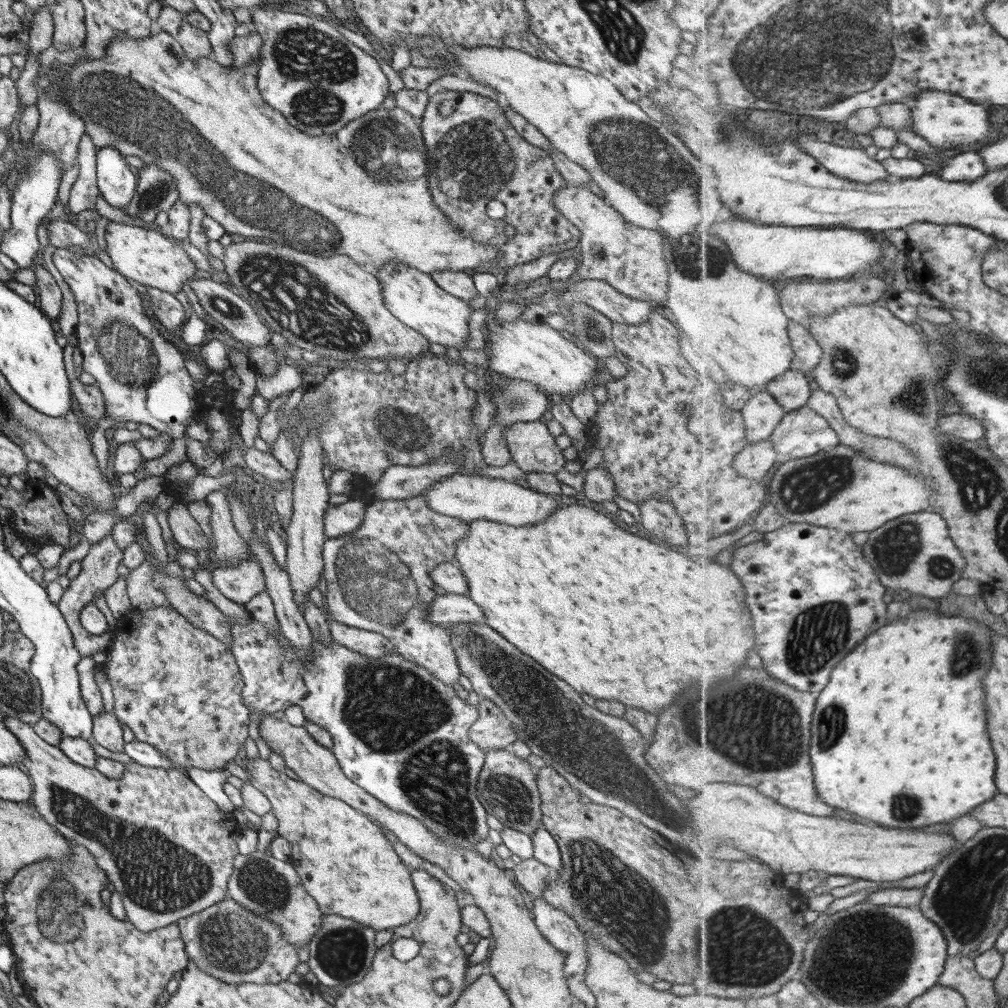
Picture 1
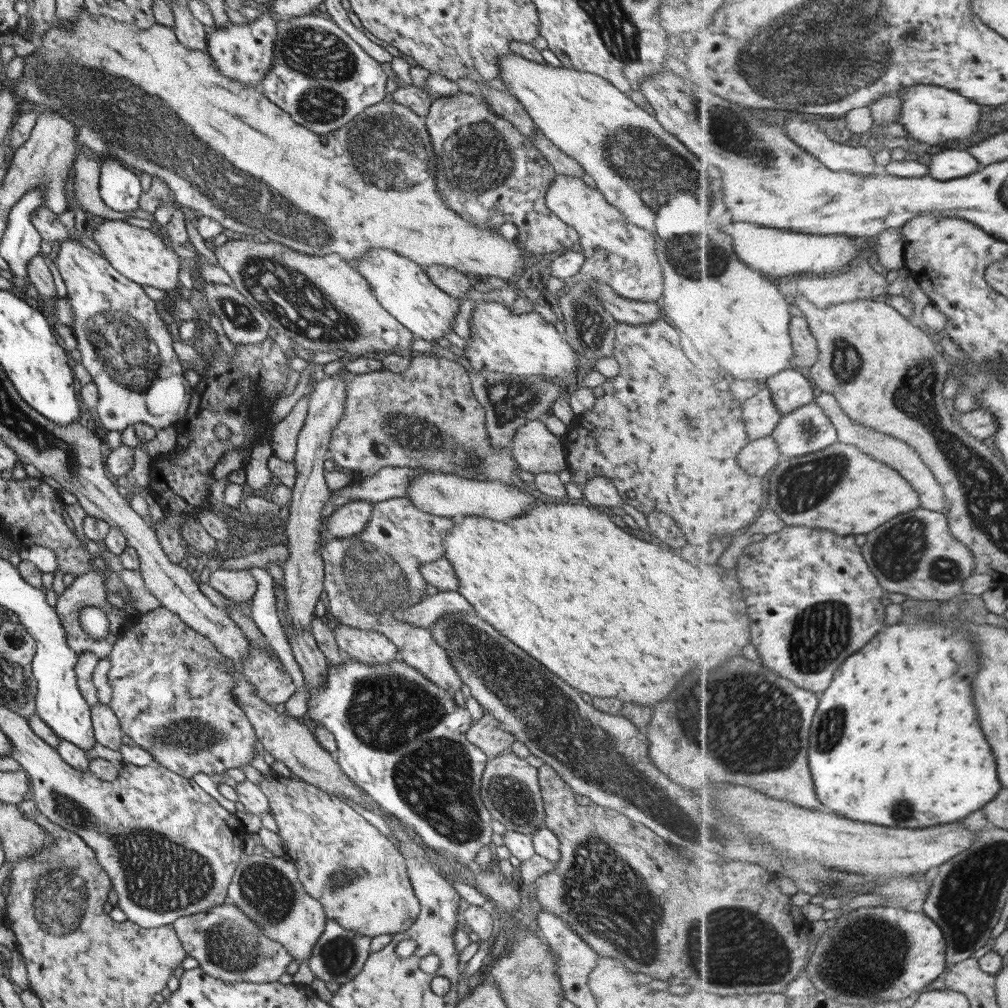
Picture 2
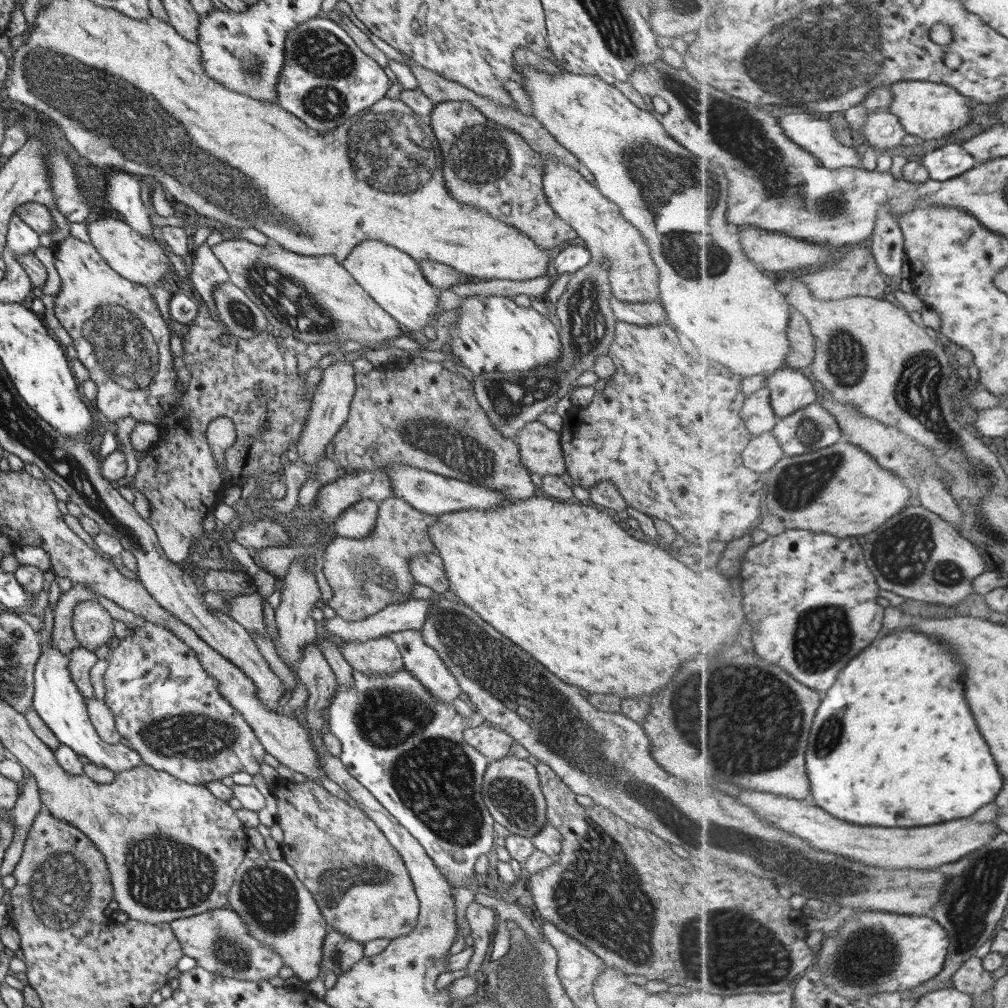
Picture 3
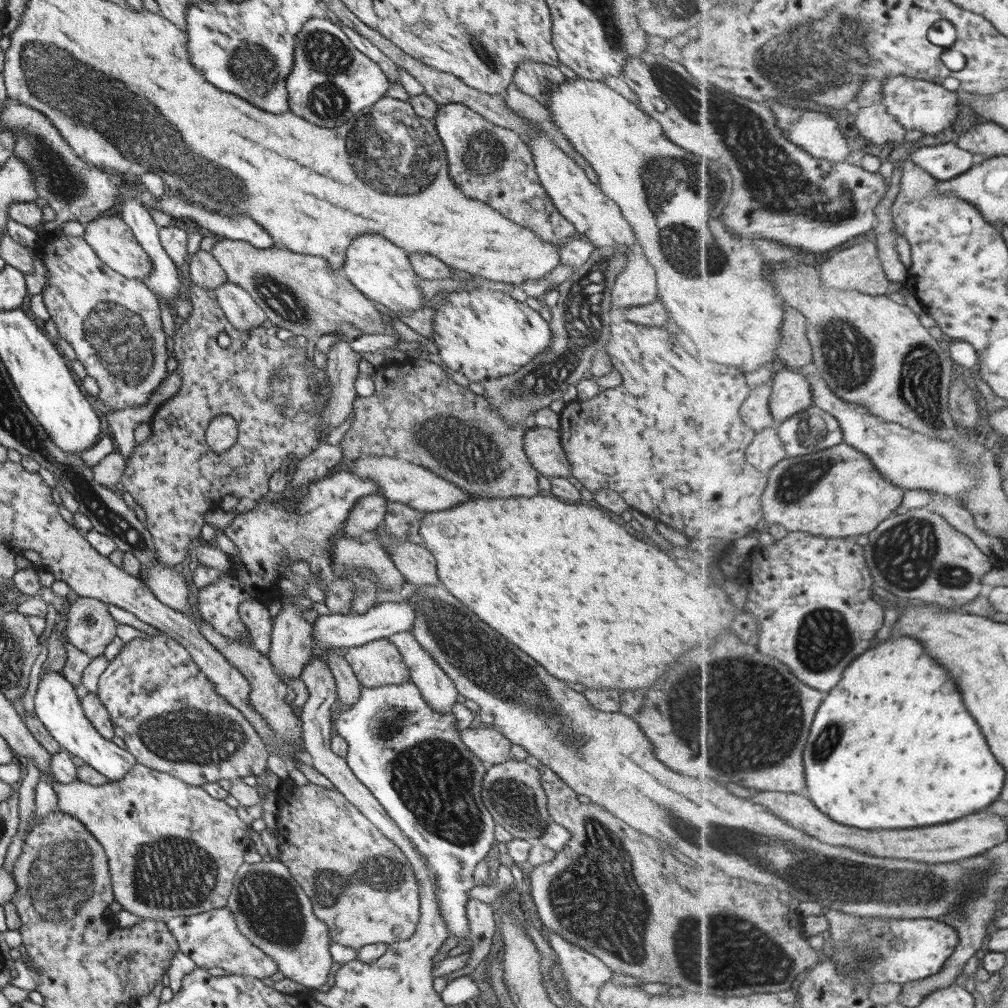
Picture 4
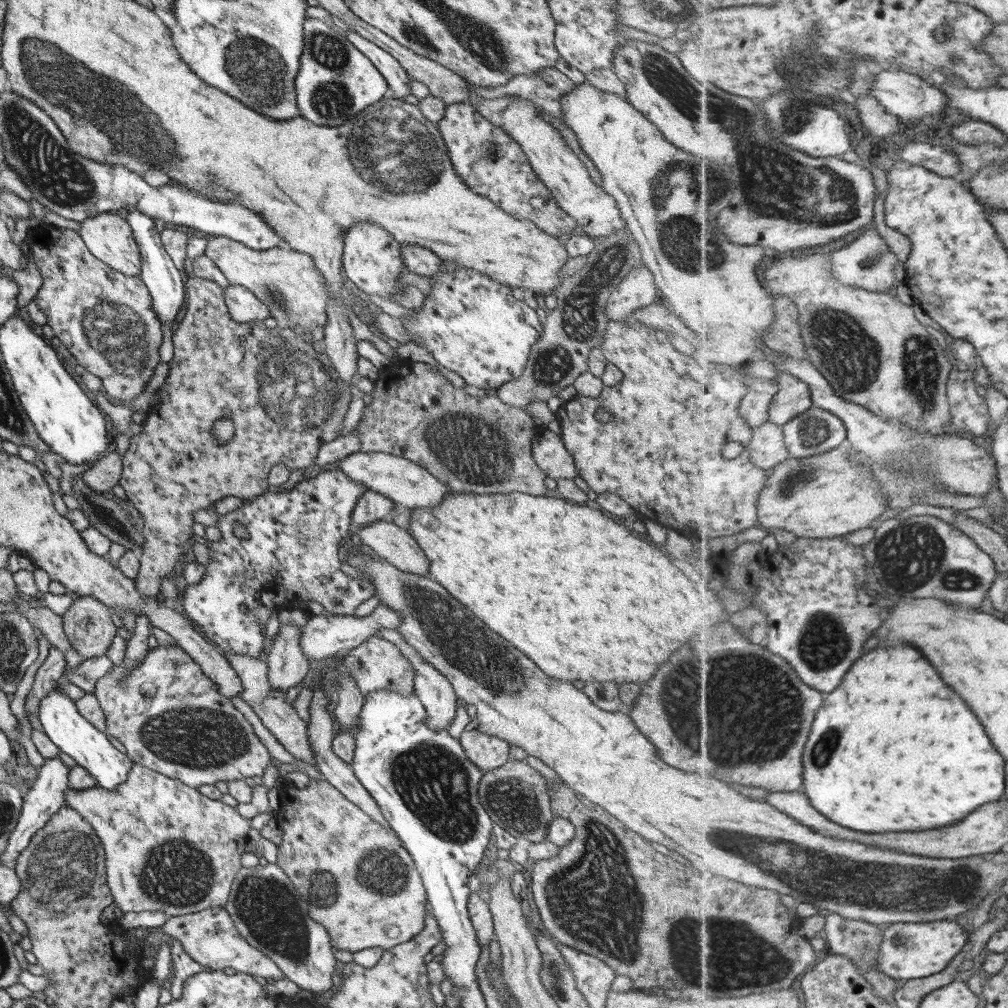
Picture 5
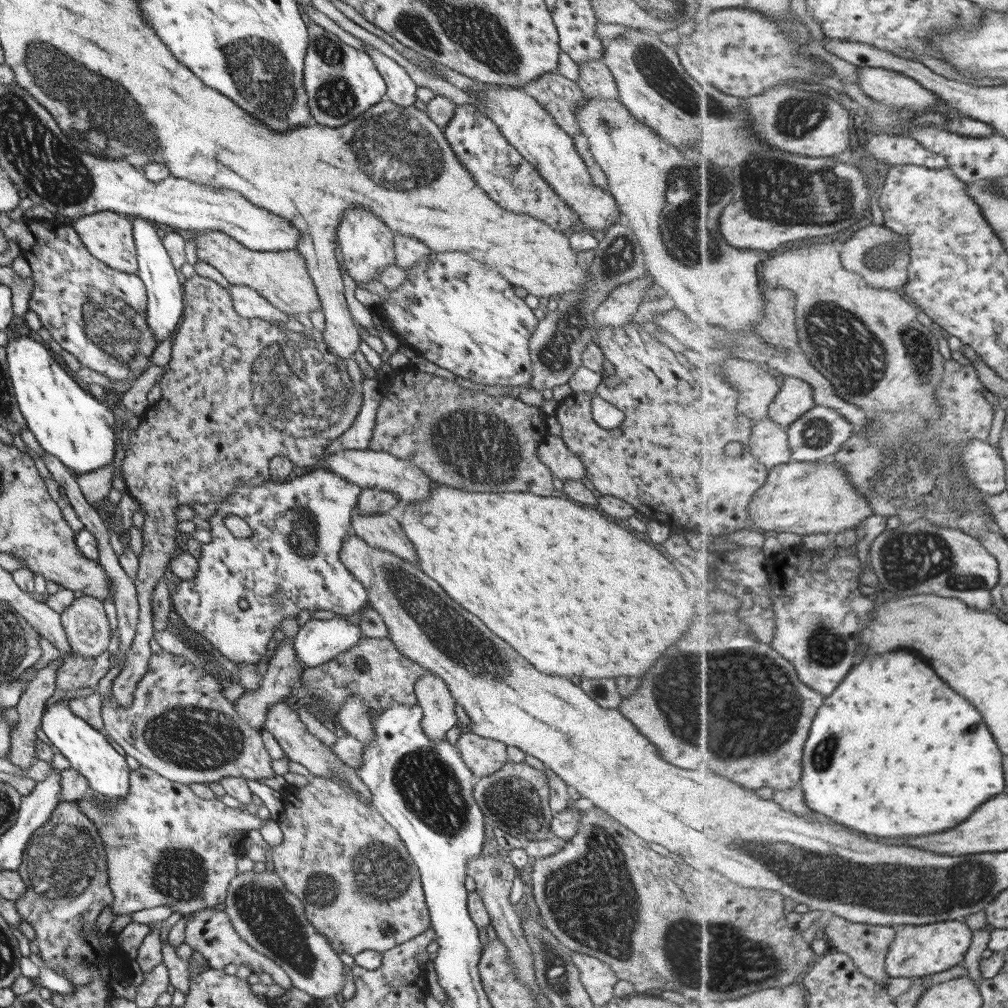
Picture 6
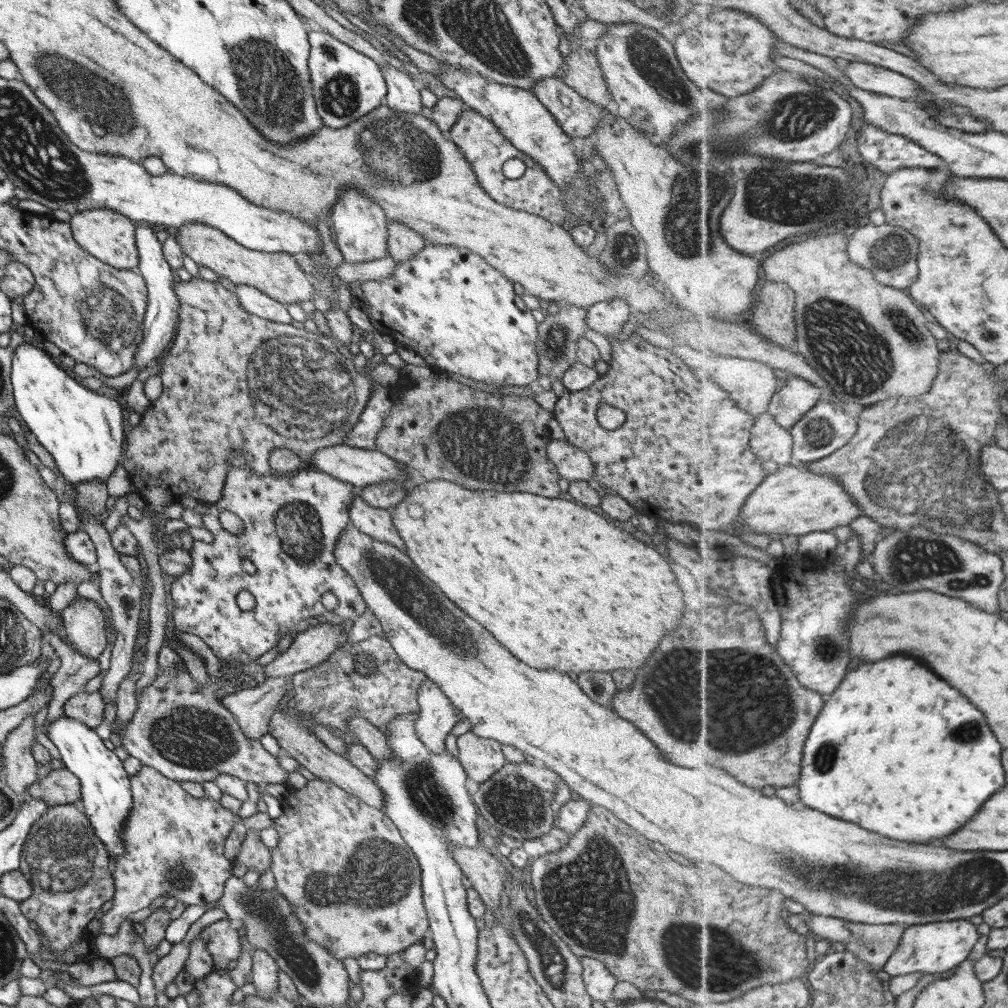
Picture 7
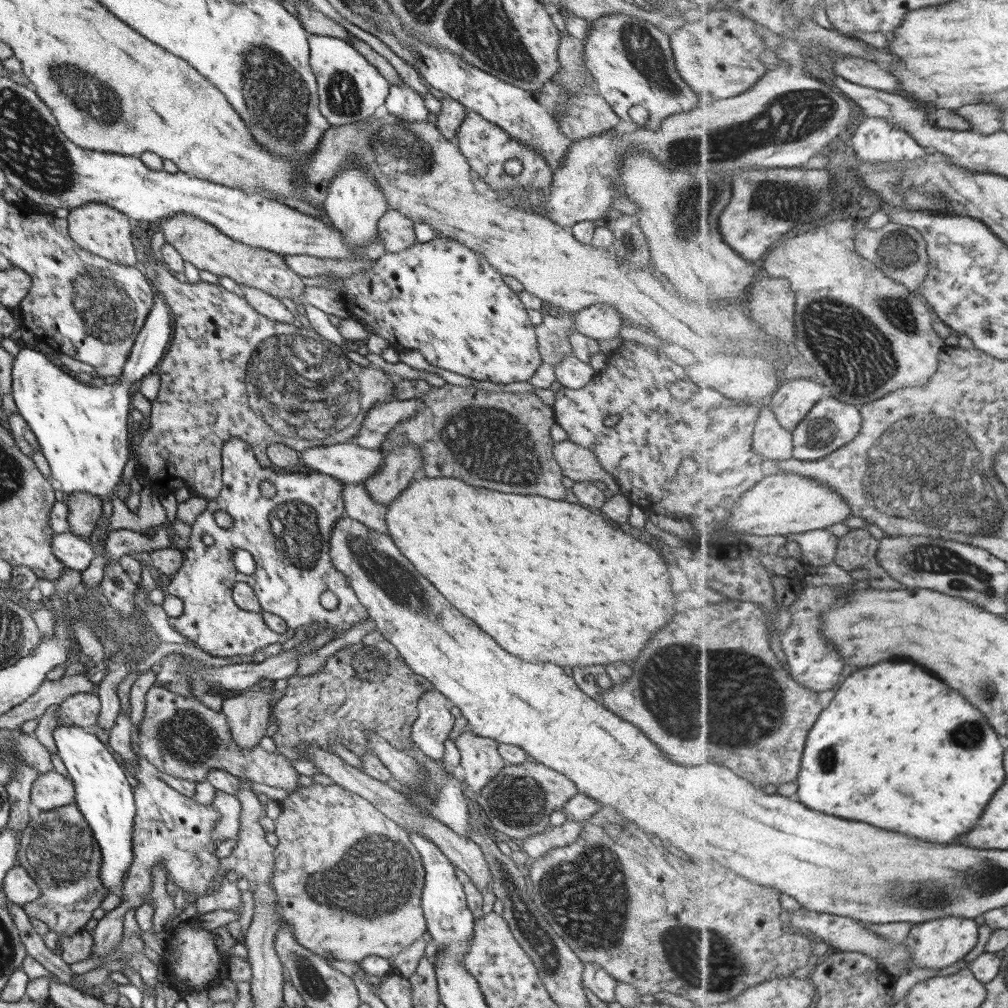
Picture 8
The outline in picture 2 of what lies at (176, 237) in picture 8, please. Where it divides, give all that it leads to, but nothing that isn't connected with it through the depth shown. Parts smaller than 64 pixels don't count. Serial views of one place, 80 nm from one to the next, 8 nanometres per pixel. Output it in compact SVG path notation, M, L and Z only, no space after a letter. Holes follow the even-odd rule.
M231 240L213 249L218 265L230 276L231 286L245 297L267 320L277 334L307 351L341 350L357 357L379 357L392 352L410 350L415 336L397 323L378 303L370 284L350 261L339 255L306 255L275 241L253 242Z

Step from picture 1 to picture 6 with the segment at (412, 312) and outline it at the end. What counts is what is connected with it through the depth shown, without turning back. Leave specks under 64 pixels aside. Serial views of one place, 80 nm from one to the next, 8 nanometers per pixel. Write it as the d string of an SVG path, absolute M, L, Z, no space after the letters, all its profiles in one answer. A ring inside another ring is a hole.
M358 206L344 212L336 232L338 259L357 286L378 280L377 273L394 264L393 237L394 232L372 212Z

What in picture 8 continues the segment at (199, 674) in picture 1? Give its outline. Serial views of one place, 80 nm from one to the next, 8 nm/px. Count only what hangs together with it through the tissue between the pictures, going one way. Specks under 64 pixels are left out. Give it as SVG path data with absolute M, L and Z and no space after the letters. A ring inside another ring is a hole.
M149 688L144 695L141 723L131 731L131 750L157 770L193 781L203 781L206 774L218 768L233 776L257 784L283 788L287 794L297 791L297 775L290 759L279 752L267 752L259 745L240 749L232 739L226 716L203 705L194 695L181 696L163 688Z

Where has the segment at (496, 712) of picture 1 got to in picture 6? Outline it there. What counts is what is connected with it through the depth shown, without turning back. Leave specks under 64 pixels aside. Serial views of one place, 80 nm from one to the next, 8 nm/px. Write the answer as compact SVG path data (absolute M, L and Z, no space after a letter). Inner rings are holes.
M471 731L461 733L456 740L455 747L458 748L458 754L460 754L461 760L467 765L472 775L479 778L498 771L508 760L505 743L490 738L483 738Z

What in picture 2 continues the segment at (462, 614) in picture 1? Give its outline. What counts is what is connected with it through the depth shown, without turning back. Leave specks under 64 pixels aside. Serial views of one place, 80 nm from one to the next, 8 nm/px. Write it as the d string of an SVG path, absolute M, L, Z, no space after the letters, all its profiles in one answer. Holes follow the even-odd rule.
M438 591L434 596L422 598L411 608L395 609L391 612L391 619L429 628L438 618L443 618L444 614L472 611L473 608L457 591Z

